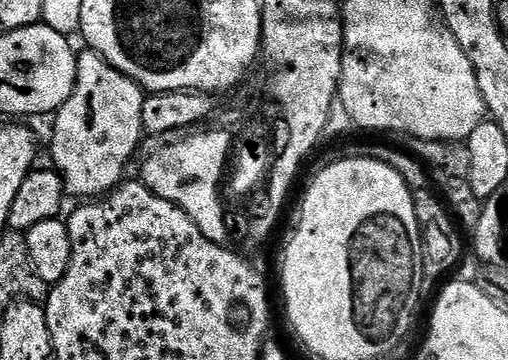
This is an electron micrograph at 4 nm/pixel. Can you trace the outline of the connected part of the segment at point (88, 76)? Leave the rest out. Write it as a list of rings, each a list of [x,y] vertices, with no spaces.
[[[84,49],[77,54],[76,88],[70,93],[70,101],[51,120],[51,166],[59,171],[69,196],[92,201],[120,186],[132,154],[139,149],[140,139],[145,138],[142,125],[145,98],[144,88],[114,69],[96,51]]]

